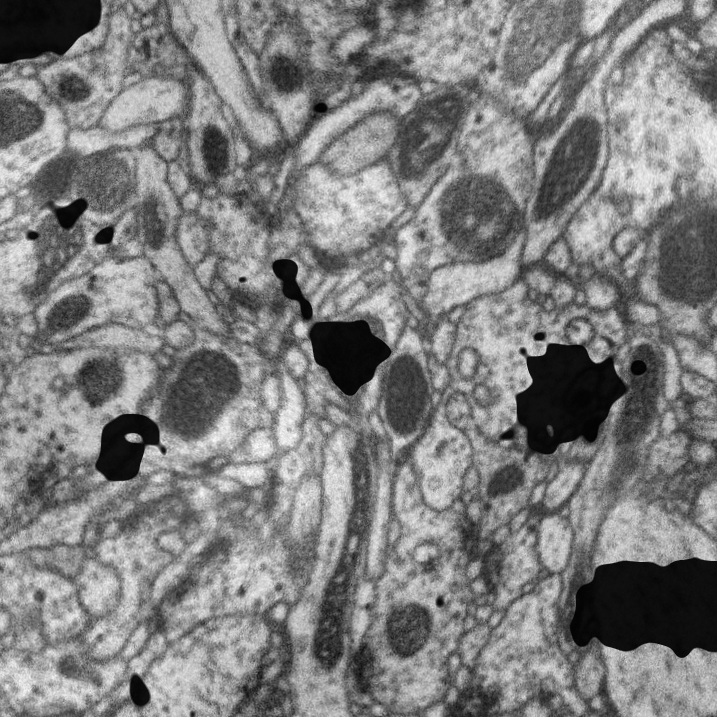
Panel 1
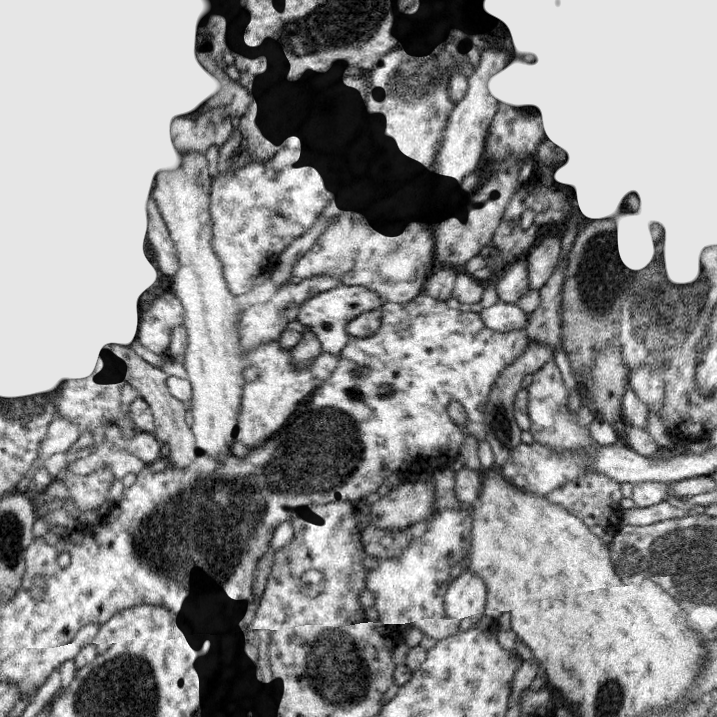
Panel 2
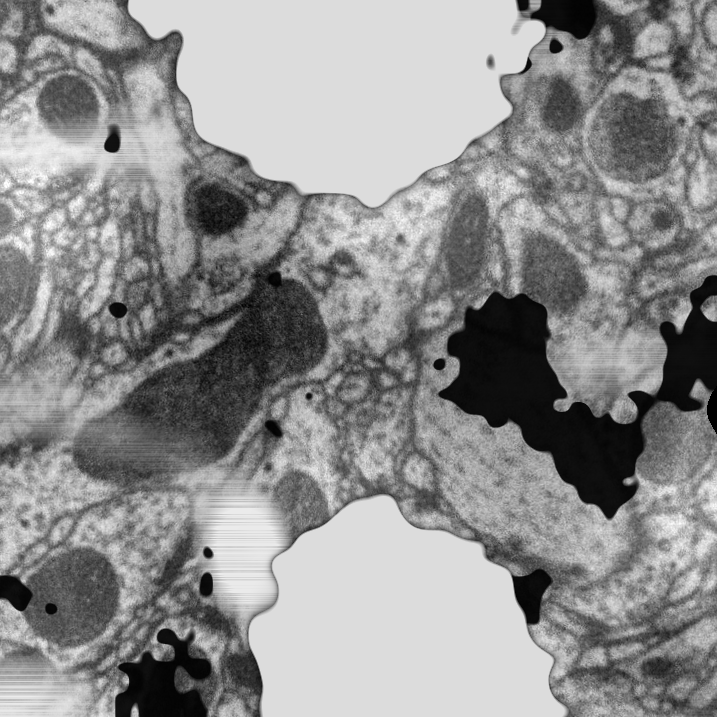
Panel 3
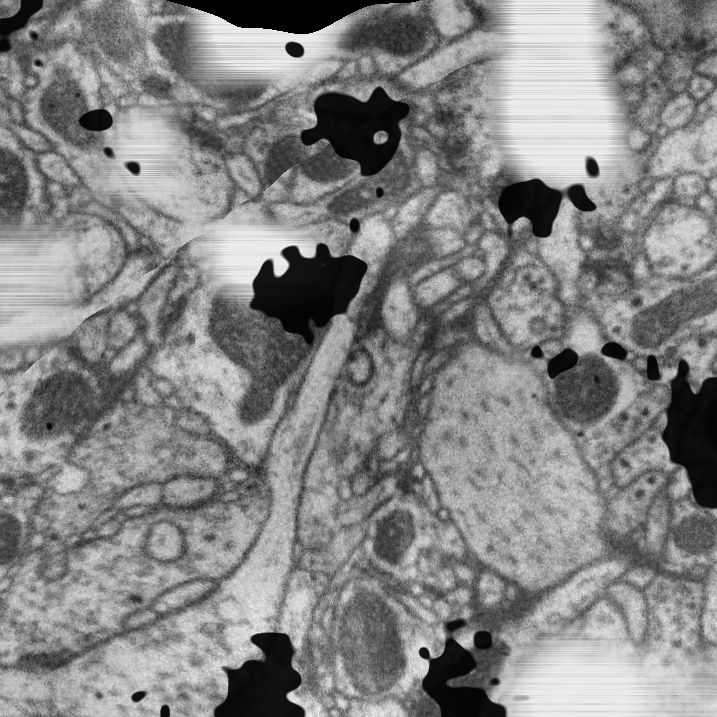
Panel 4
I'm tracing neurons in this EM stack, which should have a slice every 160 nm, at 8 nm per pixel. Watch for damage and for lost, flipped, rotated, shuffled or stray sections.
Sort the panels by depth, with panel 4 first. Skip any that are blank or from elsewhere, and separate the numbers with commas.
4, 3, 2, 1

